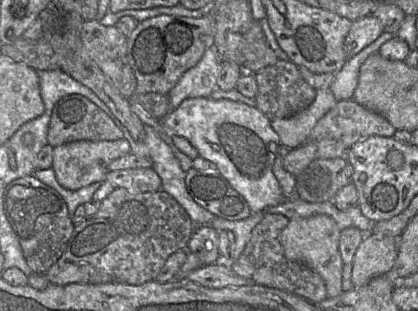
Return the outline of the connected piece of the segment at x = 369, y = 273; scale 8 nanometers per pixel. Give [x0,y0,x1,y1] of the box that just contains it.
[351,234,398,287]

